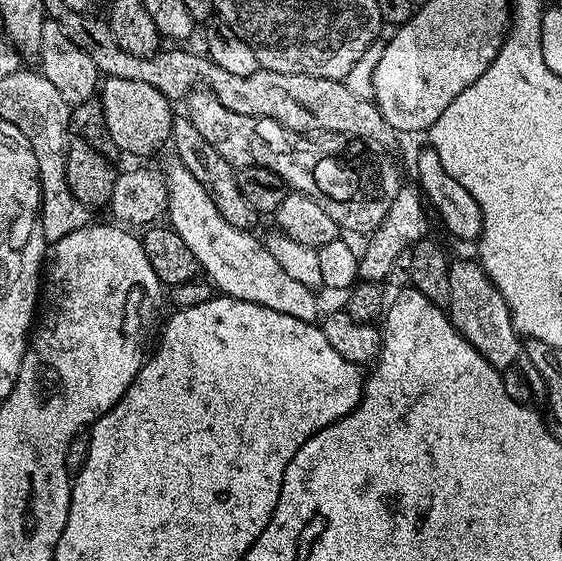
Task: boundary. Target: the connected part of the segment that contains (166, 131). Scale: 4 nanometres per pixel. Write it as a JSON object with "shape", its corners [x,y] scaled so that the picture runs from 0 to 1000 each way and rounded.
{"shape":[[[219,137],[203,141],[189,139],[178,150],[176,182],[185,209],[185,239],[190,248],[203,255],[215,269],[224,269],[230,276],[258,276],[263,269],[279,269],[286,260],[302,253],[308,237],[308,214],[311,200],[304,193],[304,178],[283,159],[269,159],[269,152],[254,152],[254,144],[226,144]]]}

